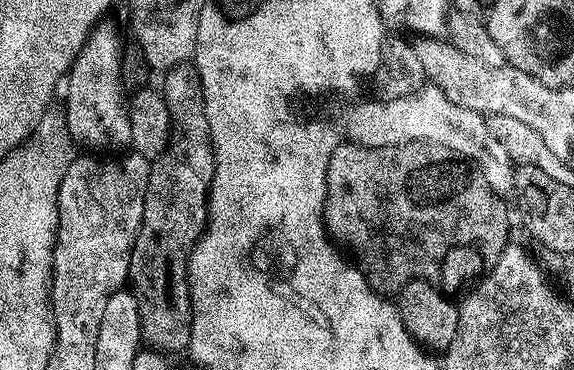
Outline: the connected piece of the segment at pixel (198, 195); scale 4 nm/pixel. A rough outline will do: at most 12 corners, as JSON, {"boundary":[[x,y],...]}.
{"boundary":[[202,77],[160,84],[170,143],[150,165],[128,287],[141,342],[185,352],[190,251],[214,146]]}

